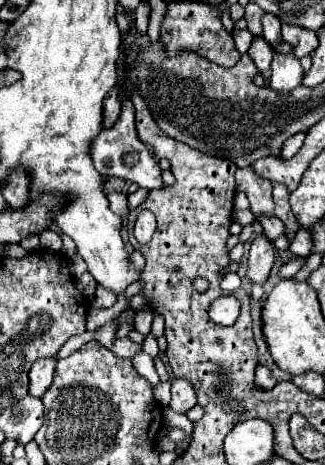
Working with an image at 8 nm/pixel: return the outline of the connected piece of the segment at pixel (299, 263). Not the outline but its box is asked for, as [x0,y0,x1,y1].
[279,258,304,278]

